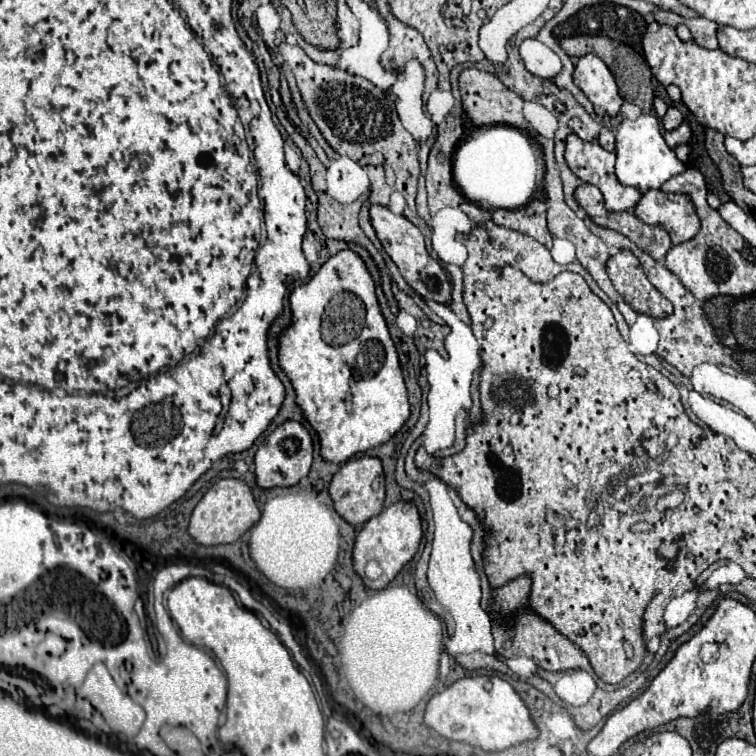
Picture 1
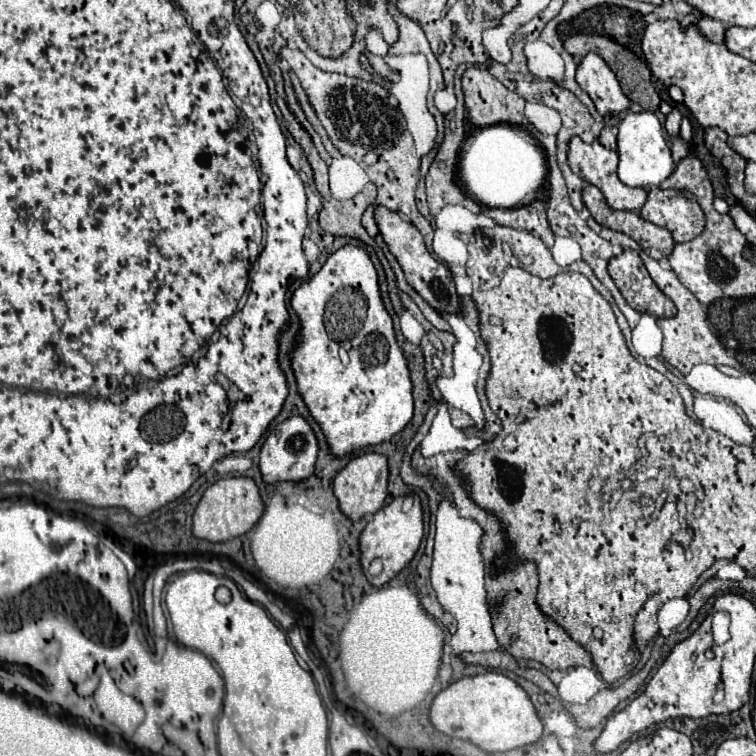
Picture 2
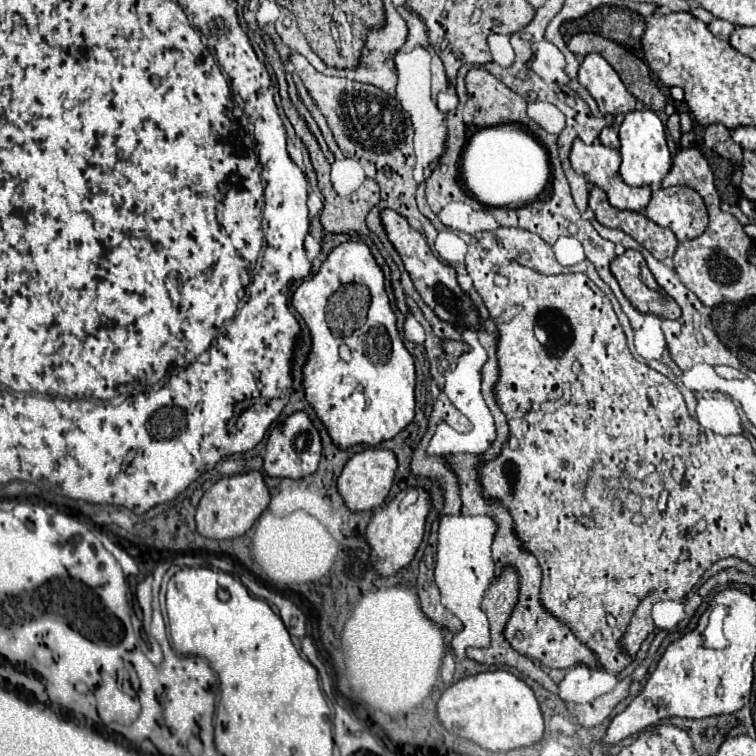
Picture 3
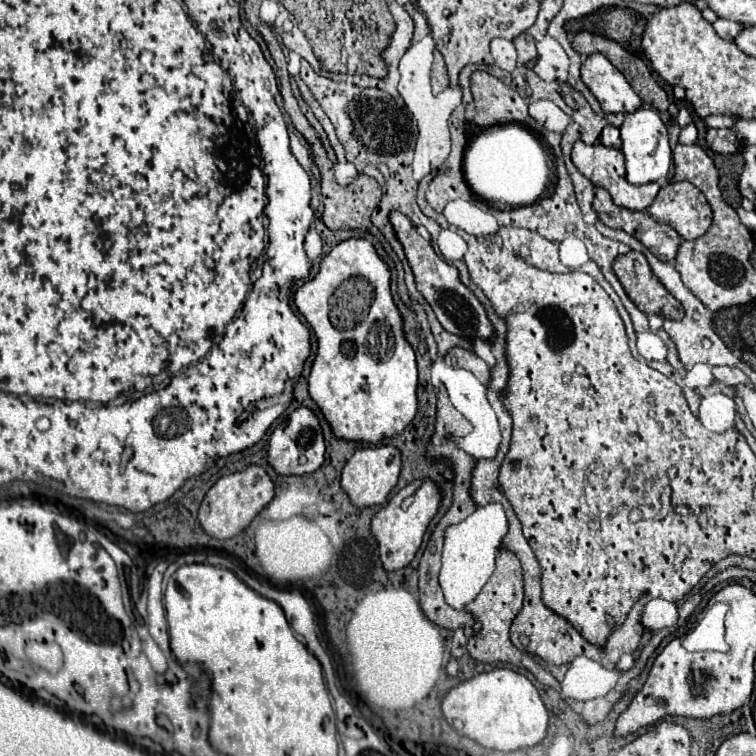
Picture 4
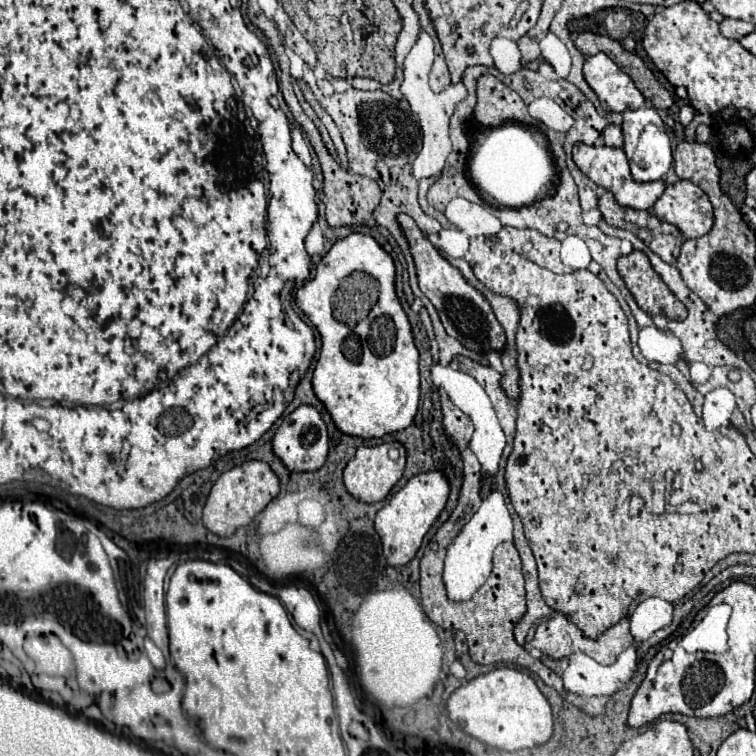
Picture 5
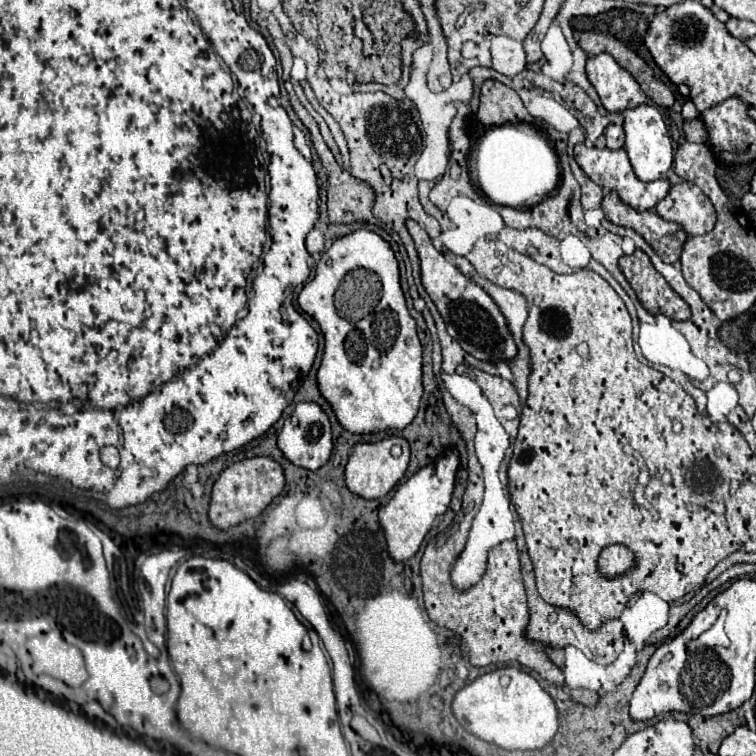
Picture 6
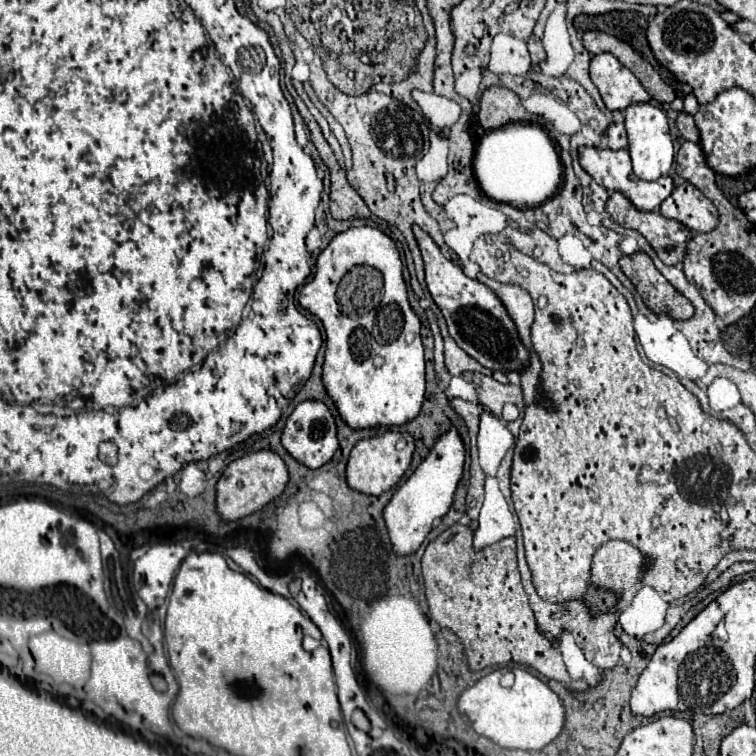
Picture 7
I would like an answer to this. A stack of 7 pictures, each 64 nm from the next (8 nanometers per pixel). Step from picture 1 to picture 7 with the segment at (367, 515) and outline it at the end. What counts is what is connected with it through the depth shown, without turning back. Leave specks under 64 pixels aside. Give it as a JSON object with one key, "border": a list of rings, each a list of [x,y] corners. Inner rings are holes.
{"border":[[[388,430],[386,434],[380,434],[380,436],[368,438],[368,440],[360,440],[350,452],[350,460],[348,460],[348,468],[346,468],[348,486],[352,490],[372,494],[372,496],[388,492],[408,470],[408,466],[412,462],[412,454],[414,454],[414,438],[410,434]]]}

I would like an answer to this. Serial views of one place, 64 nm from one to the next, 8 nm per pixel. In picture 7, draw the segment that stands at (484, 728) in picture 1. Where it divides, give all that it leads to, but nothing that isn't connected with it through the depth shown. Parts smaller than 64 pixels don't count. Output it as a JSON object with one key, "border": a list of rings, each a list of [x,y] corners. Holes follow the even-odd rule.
{"border":[[[514,668],[516,682],[510,688],[500,686],[500,676],[500,670],[490,672],[474,686],[466,688],[458,700],[458,710],[468,716],[472,728],[478,734],[494,740],[504,748],[542,750],[554,738],[558,738],[564,728],[566,712],[560,696],[524,668]]]}

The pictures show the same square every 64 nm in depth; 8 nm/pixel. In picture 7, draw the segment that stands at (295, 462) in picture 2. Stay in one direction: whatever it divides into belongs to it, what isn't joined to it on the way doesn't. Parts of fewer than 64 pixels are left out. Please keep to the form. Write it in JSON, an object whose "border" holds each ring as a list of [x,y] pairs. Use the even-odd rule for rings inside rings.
{"border":[[[306,400],[298,404],[294,412],[288,416],[288,422],[282,432],[282,444],[298,462],[302,462],[308,468],[320,468],[326,462],[330,462],[338,450],[336,420],[330,408],[322,400]]]}

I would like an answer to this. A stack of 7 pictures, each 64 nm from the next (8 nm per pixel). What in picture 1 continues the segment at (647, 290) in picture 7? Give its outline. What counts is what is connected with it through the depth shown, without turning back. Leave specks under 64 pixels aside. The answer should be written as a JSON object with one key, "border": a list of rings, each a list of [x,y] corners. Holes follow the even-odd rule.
{"border":[[[620,250],[608,258],[606,272],[616,288],[616,292],[626,300],[630,308],[652,318],[666,318],[674,312],[672,304],[656,292],[656,288],[646,278],[640,268],[640,260],[630,250]]]}

